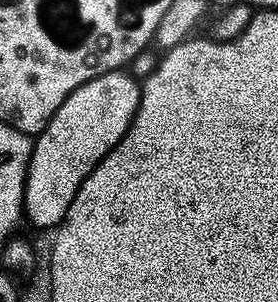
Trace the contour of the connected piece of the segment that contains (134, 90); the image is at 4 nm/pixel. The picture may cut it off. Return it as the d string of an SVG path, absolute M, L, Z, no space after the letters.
M129 70L109 71L100 77L92 77L84 85L80 85L56 109L56 113L46 122L46 128L37 132L31 149L31 159L26 171L26 188L22 198L22 209L25 222L34 227L57 228L62 222L64 213L68 213L68 205L72 205L72 197L76 197L76 189L104 161L104 157L122 140L124 133L132 125L134 114L138 111L142 89L139 80L129 75Z

